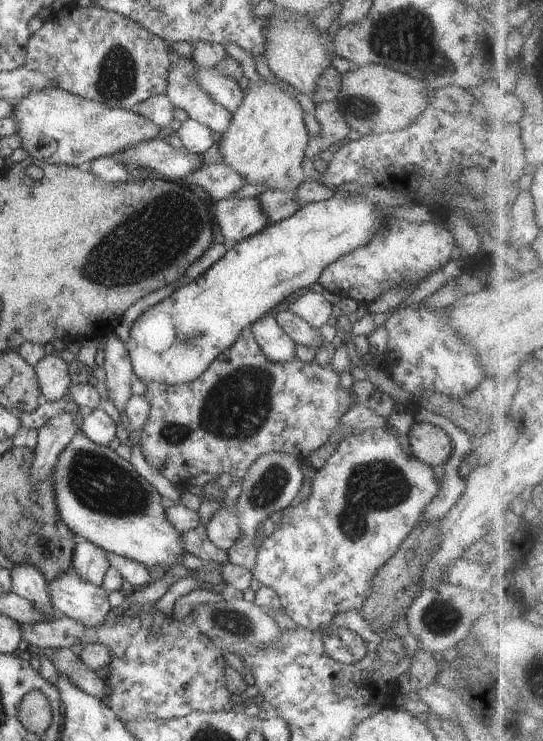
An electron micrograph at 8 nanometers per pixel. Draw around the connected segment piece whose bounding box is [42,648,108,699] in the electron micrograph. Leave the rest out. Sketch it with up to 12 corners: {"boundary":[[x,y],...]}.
{"boundary":[[46,648],[60,676],[103,699],[108,684],[72,650]]}

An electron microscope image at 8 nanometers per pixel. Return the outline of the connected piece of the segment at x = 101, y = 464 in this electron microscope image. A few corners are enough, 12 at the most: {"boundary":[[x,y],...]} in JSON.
{"boundary":[[80,429],[52,470],[60,520],[168,569],[184,556],[162,495]]}

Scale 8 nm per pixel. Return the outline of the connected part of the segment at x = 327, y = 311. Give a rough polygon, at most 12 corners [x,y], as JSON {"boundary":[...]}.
{"boundary":[[305,290],[285,305],[312,328],[331,317],[332,305],[322,295]]}

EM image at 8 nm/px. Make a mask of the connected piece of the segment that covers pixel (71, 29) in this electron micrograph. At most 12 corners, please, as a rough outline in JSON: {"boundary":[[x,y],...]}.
{"boundary":[[94,4],[64,6],[24,68],[108,108],[166,95],[169,45]]}

